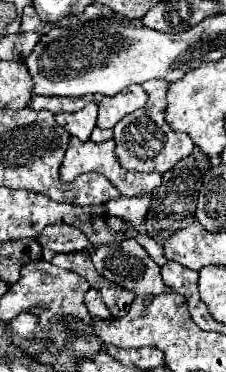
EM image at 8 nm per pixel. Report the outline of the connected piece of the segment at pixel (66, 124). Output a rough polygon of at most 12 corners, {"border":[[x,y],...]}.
{"border":[[98,106],[80,112],[56,114],[56,122],[72,136],[90,140]]}

